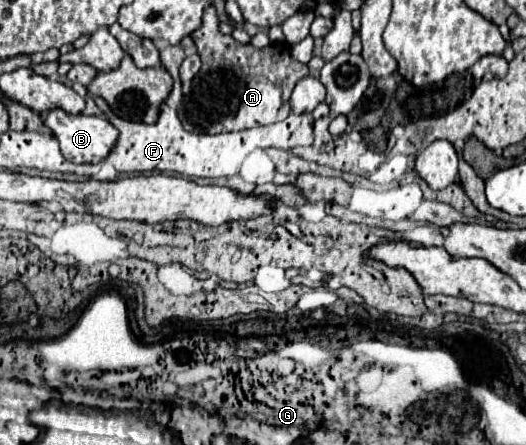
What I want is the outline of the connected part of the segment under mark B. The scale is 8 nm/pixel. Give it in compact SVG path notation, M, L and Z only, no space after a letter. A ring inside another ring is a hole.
M50 110L42 114L42 118L44 118L44 124L58 138L64 158L74 164L96 164L104 160L114 148L114 142L118 142L118 130L108 120L98 116L84 116L84 114L74 116L74 114L66 114L64 110Z

